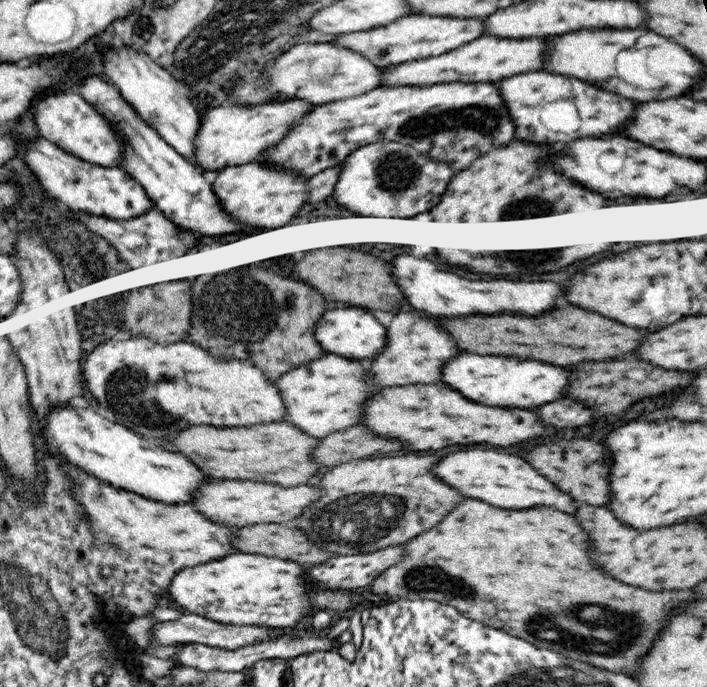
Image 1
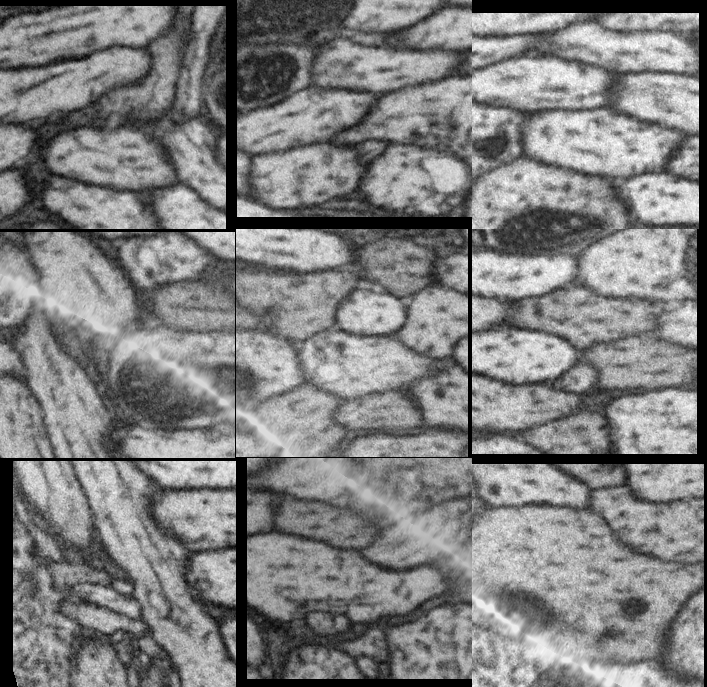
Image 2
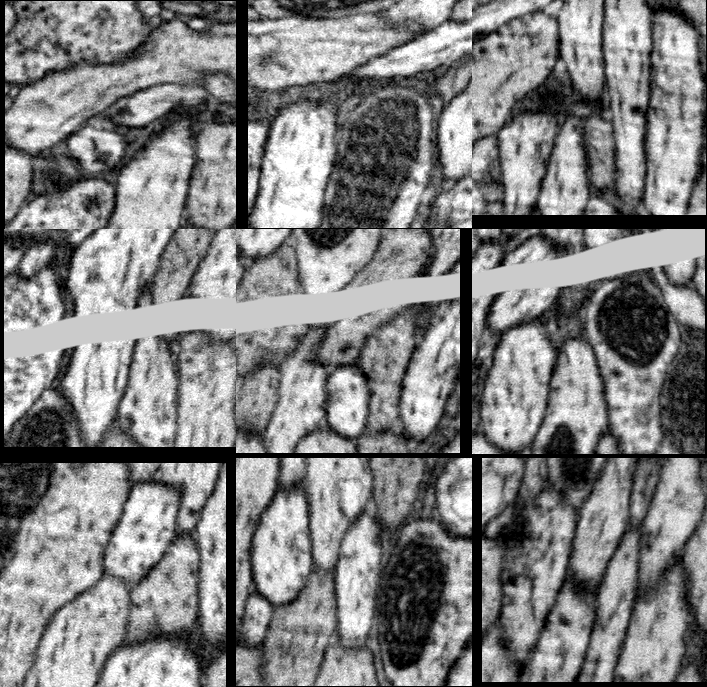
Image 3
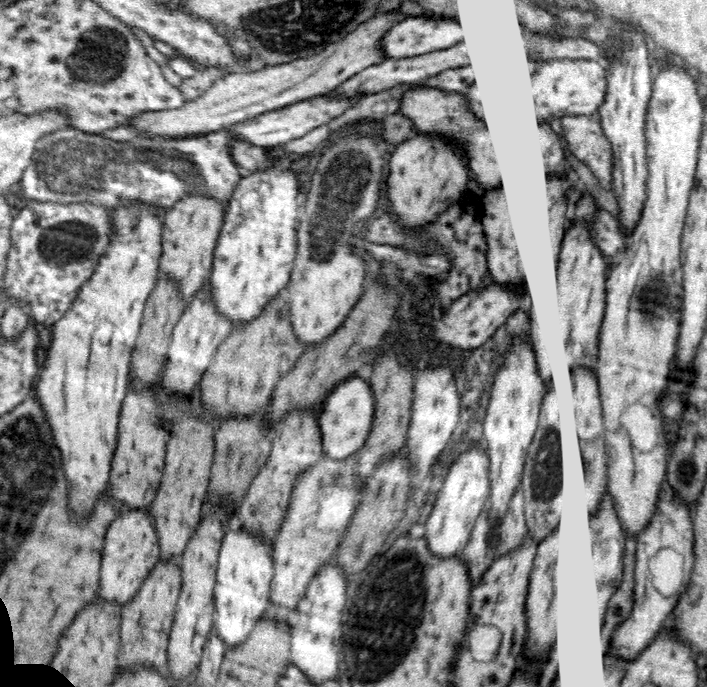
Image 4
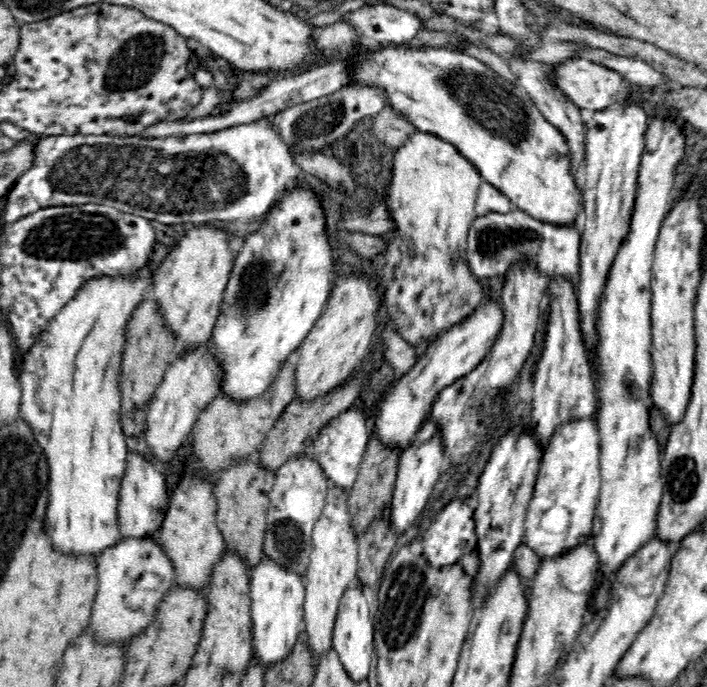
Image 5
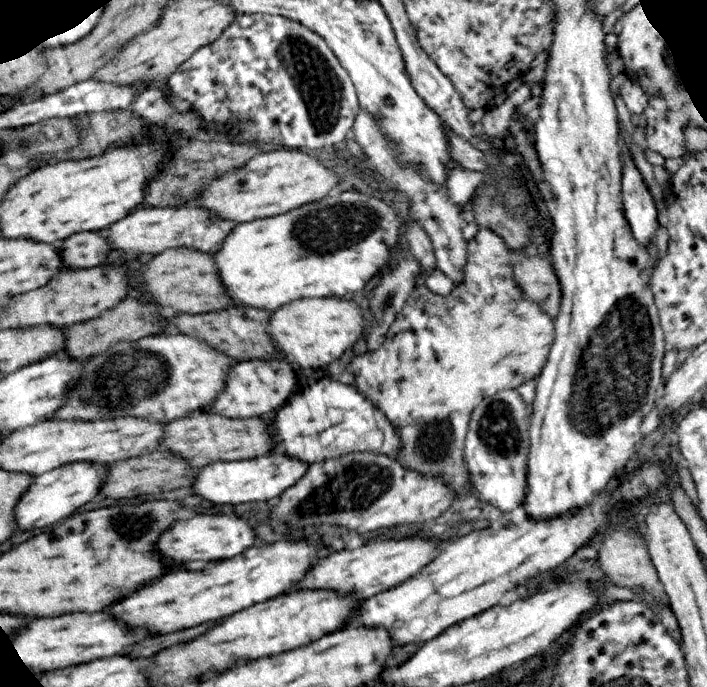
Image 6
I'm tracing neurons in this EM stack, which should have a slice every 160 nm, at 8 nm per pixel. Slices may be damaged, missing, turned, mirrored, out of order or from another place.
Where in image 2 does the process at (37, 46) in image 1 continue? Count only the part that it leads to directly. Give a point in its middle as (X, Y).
(100, 18)

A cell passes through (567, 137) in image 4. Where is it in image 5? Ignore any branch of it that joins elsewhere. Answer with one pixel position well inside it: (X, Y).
(560, 113)

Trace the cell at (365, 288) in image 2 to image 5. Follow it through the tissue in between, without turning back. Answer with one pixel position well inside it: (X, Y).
(339, 450)

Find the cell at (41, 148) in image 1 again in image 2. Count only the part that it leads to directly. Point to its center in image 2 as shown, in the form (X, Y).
(102, 214)

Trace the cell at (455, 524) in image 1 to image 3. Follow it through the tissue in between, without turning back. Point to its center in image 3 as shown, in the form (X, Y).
(37, 534)

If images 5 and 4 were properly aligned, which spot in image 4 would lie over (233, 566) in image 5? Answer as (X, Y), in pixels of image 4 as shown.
(199, 576)

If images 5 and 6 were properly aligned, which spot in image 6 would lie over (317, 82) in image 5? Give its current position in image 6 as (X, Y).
(562, 200)

